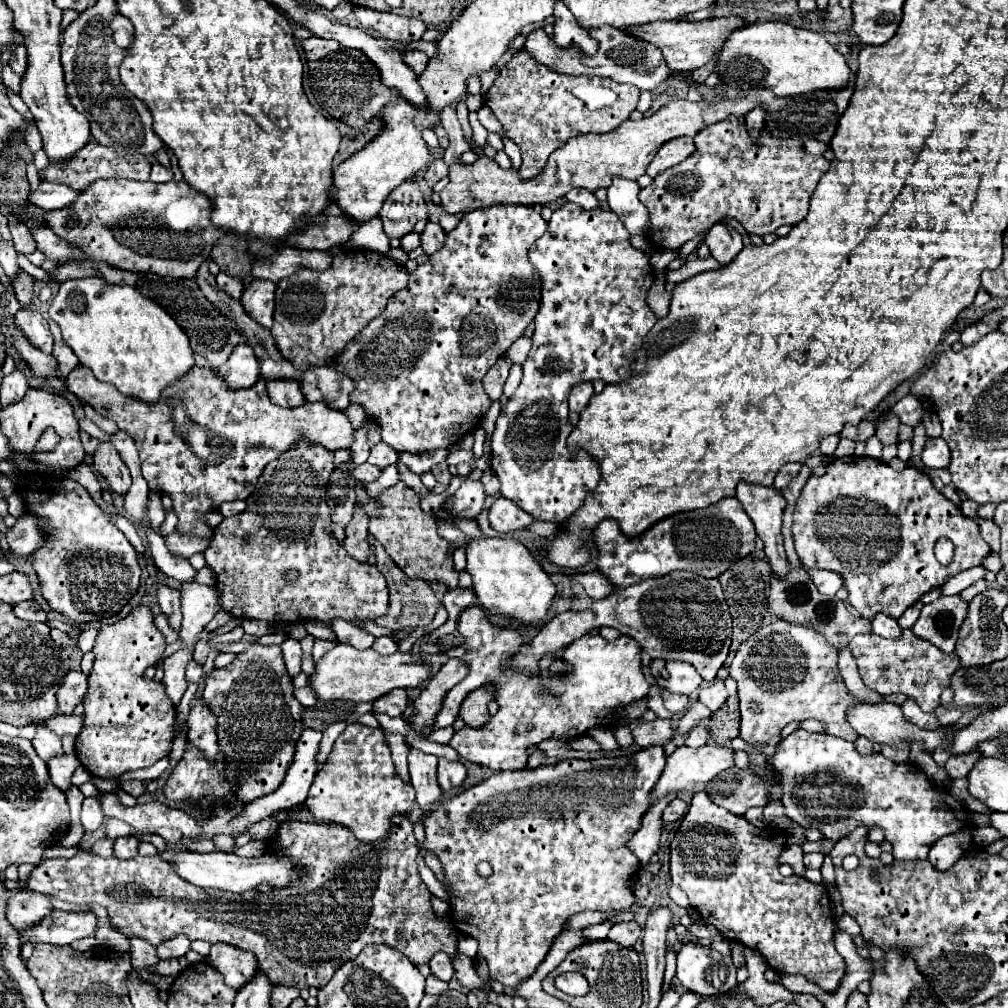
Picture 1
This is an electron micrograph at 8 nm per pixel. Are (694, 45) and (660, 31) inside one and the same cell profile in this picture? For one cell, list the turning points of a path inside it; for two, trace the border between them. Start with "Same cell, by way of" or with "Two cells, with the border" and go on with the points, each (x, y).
Same cell, by way of (679, 38)

